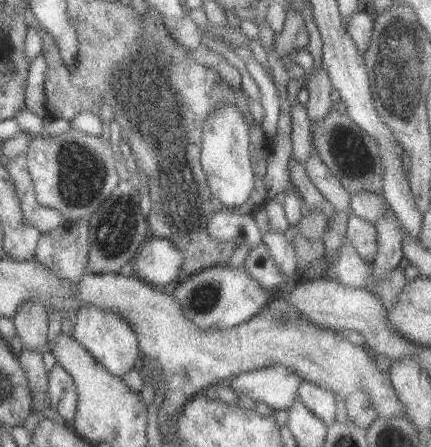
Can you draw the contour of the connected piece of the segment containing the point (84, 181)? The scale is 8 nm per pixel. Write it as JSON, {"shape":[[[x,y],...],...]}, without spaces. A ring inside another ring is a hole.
{"shape":[[[70,128],[58,136],[32,137],[28,142],[24,158],[36,202],[40,206],[60,212],[60,216],[68,223],[88,219],[120,181],[116,174],[115,158],[110,142],[102,140],[101,136],[82,134],[75,128]]]}

